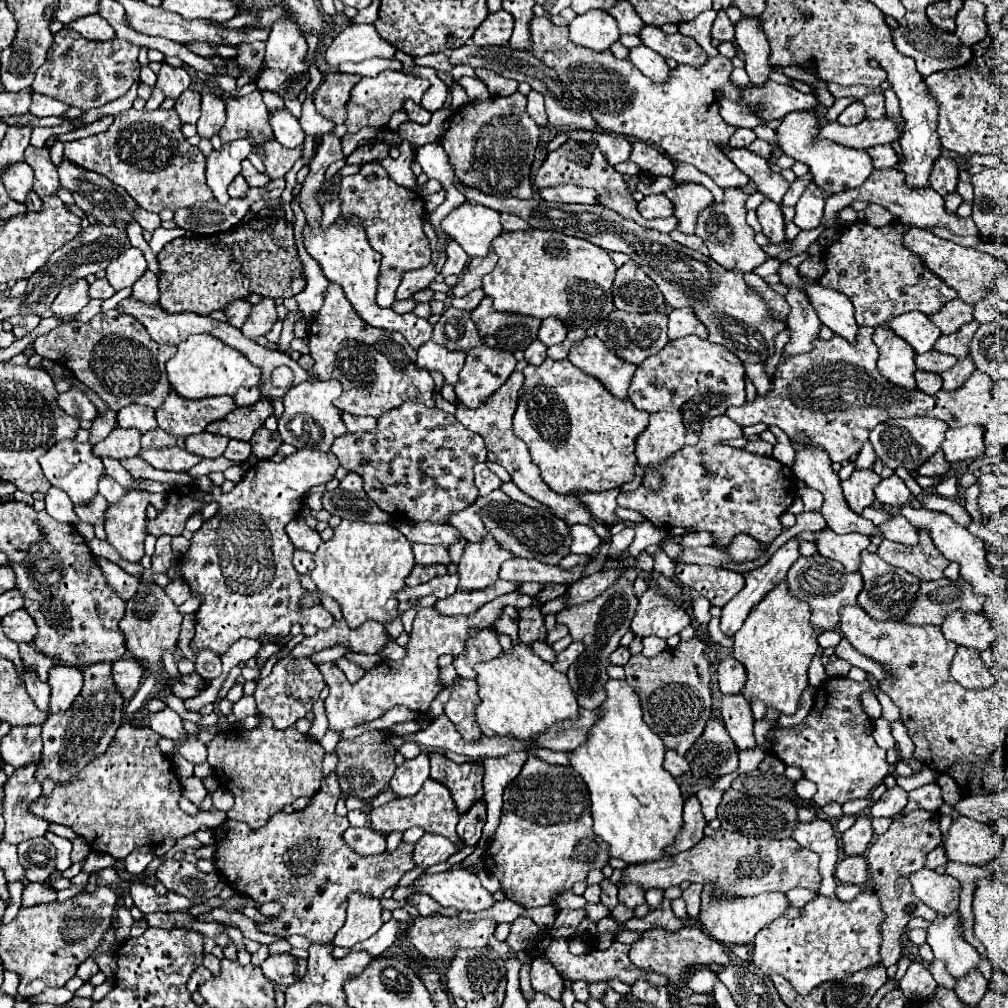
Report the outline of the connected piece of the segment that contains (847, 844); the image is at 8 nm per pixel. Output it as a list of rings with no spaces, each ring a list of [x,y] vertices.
[[[859,815],[857,821],[855,821],[855,825],[841,835],[845,857],[863,855],[867,851],[869,843],[871,843],[871,837],[873,837],[871,819],[867,815]]]

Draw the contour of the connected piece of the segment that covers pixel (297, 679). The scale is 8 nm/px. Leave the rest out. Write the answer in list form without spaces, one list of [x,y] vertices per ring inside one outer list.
[[[285,655],[275,663],[271,675],[257,681],[257,689],[255,689],[257,709],[259,713],[267,715],[273,721],[275,729],[287,729],[313,709],[313,703],[319,699],[319,693],[323,687],[325,687],[323,675],[311,663],[309,657]]]

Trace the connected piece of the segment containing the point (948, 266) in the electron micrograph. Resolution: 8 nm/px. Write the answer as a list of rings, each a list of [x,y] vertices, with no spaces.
[[[909,227],[903,233],[903,247],[907,247],[913,255],[917,255],[923,261],[923,267],[927,267],[941,281],[945,281],[951,289],[955,289],[959,299],[969,303],[969,305],[983,299],[987,295],[987,291],[993,289],[993,279],[997,275],[1007,275],[1007,265],[1003,261],[999,261],[987,253],[979,253],[975,249],[961,247],[961,245],[955,245],[951,241],[939,239],[925,229]]]

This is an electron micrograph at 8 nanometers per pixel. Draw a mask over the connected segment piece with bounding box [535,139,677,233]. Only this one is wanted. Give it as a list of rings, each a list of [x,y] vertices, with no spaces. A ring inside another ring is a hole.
[[[593,139],[591,143],[579,143],[579,141],[567,141],[563,143],[559,149],[555,149],[553,153],[547,155],[545,163],[541,165],[541,169],[535,175],[535,185],[541,187],[553,187],[553,185],[563,185],[563,183],[575,183],[579,187],[591,187],[599,193],[599,205],[605,205],[609,209],[615,209],[617,213],[623,213],[623,217],[631,217],[635,221],[641,221],[641,225],[647,225],[651,229],[657,229],[661,233],[671,233],[677,227],[677,219],[675,217],[665,217],[665,219],[643,219],[637,211],[637,201],[629,195],[629,187],[623,181],[623,175],[617,173],[607,157],[603,157],[603,153],[597,147],[597,141]]]

